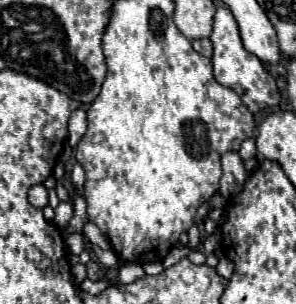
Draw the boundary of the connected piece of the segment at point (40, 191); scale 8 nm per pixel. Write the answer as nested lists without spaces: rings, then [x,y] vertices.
[[[33,186],[29,190],[29,202],[37,208],[45,208],[49,204],[49,194],[47,194],[47,188],[45,186]]]

